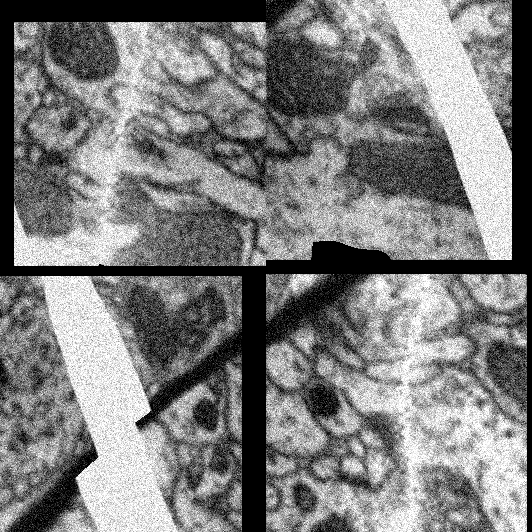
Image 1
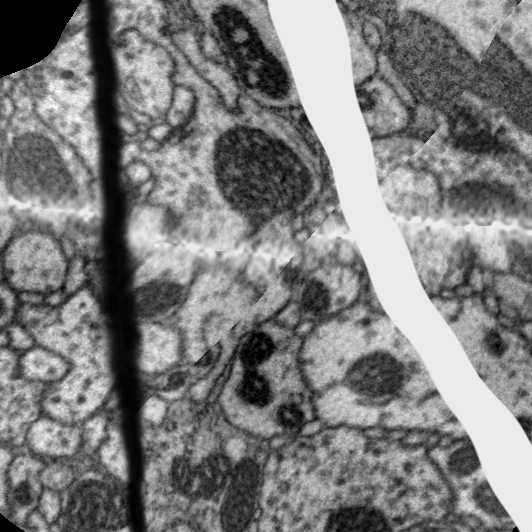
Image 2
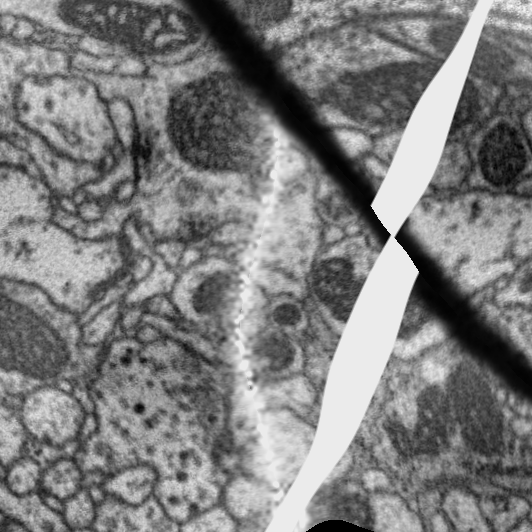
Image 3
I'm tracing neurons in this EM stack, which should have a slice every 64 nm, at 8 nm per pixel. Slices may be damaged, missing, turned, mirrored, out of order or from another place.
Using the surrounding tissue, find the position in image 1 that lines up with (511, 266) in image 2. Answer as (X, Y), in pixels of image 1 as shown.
(303, 33)

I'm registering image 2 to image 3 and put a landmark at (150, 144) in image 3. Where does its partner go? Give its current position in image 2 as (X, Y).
(193, 138)

